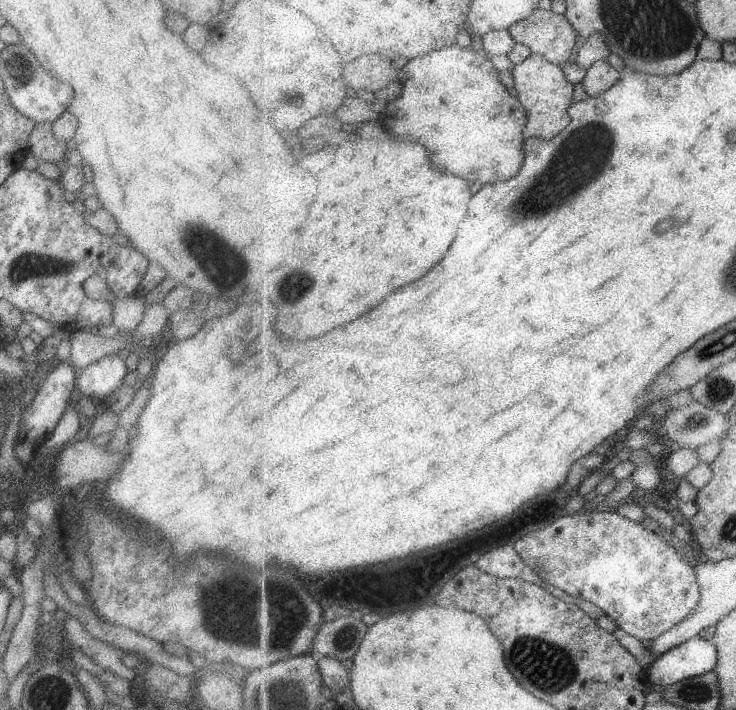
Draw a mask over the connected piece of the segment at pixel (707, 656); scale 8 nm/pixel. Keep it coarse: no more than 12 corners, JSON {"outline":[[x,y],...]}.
{"outline":[[701,635],[666,651],[651,682],[669,687],[716,671],[719,648]]}

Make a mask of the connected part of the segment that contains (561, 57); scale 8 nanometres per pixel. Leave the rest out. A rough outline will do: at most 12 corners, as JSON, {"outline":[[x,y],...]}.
{"outline":[[536,9],[510,30],[518,43],[563,66],[578,46],[567,15]]}

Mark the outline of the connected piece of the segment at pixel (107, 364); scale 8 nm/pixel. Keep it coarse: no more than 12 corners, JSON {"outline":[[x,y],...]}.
{"outline":[[112,353],[78,370],[82,395],[107,396],[124,384],[125,360]]}

